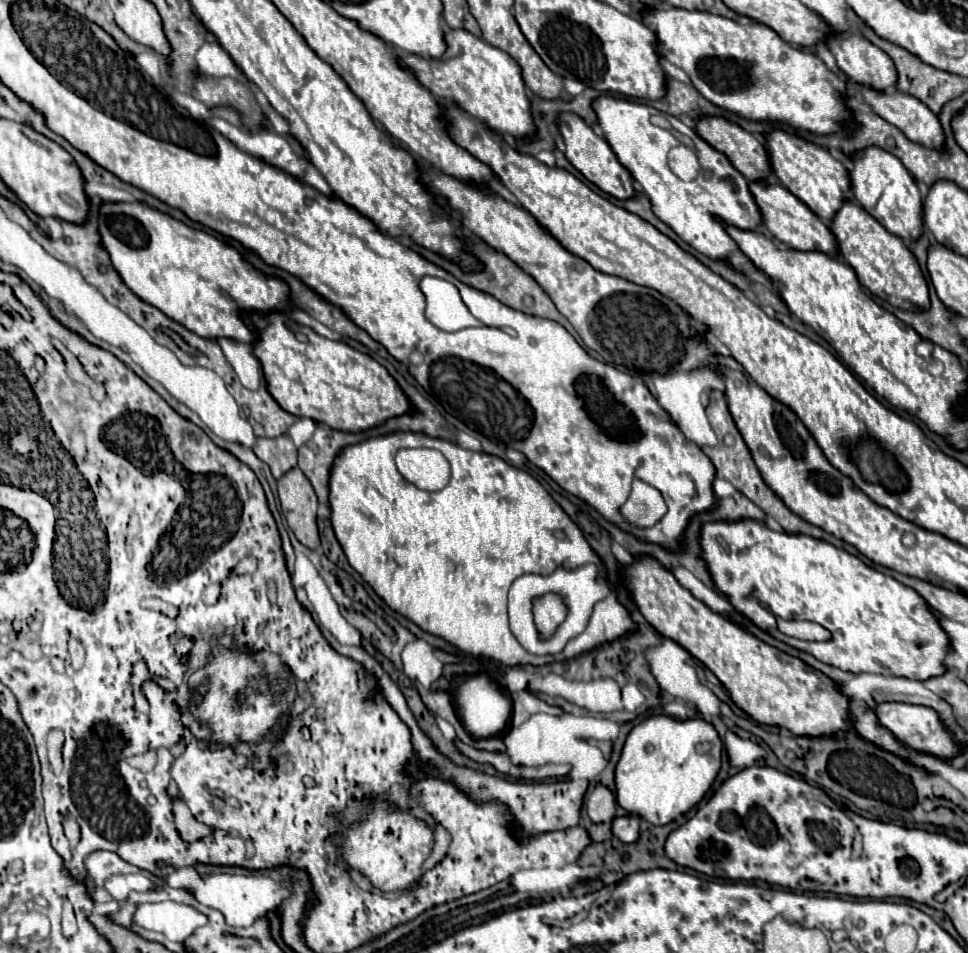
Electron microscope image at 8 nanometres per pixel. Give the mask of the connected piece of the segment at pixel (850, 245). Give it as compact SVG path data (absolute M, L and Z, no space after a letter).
M844 203L842 209L832 219L832 233L838 239L840 255L852 265L856 271L860 283L876 297L884 299L886 303L910 311L910 305L914 309L926 309L930 307L928 297L928 283L926 277L918 265L918 259L914 253L906 247L906 243L888 233L872 215L868 215L862 207L856 203Z

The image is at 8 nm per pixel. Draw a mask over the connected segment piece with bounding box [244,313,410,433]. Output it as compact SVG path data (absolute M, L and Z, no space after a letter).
M252 313L246 315L244 321L260 335L254 343L254 353L262 363L268 391L284 411L338 431L360 433L374 425L382 425L386 417L398 417L398 413L410 409L406 393L398 389L394 377L370 355L346 343L330 341L282 313L272 313L268 317Z

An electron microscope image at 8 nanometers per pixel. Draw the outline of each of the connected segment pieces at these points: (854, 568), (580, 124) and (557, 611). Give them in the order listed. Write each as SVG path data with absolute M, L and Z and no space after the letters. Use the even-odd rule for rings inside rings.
M746 519L738 523L706 523L702 527L702 551L718 591L728 597L736 611L746 615L756 627L768 631L778 641L850 673L878 673L918 681L946 673L944 661L950 651L950 637L942 629L934 609L916 591L898 583L894 577L864 565L858 557L846 553L844 549L836 549L826 541L806 535L776 533L764 523ZM776 619L816 621L832 633L832 639L818 643L788 637L778 631Z
M562 113L560 115L560 133L564 137L566 143L566 159L596 187L600 187L604 193L616 197L616 199L632 199L636 195L634 189L634 179L630 177L630 171L618 161L616 153L610 149L608 141L598 137L594 133L594 129L590 125L584 123L584 119L580 119L574 113Z
M547 593L538 599L534 599L532 605L534 622L542 637L549 637L556 625L564 619L566 609L562 603L562 597L554 593Z

